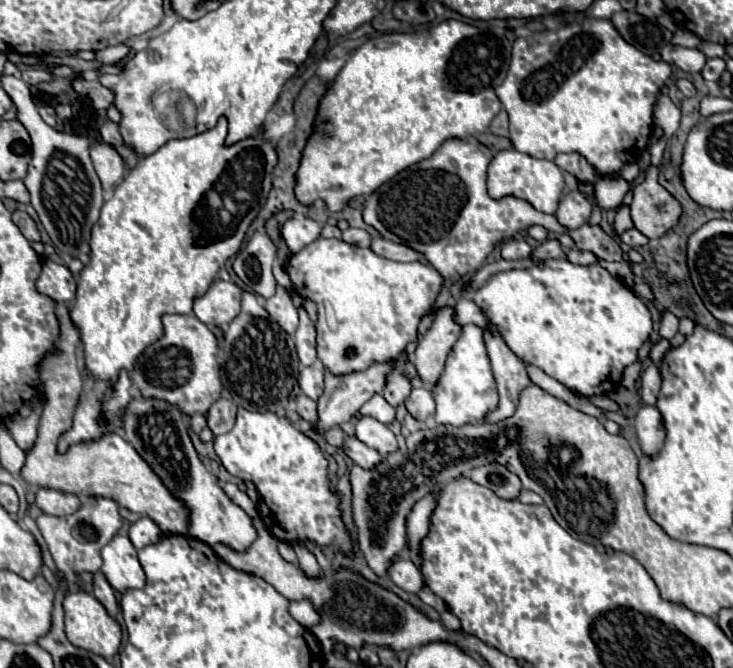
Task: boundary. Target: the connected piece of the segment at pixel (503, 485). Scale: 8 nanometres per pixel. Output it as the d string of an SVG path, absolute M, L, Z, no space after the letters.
M496 463L472 469L470 479L478 485L492 489L502 499L516 499L522 489L520 479L514 473L510 473L504 465L496 465Z

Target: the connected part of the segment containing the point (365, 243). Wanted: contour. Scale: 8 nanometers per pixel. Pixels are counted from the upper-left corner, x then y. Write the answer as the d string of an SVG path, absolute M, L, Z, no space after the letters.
M346 229L342 231L342 241L356 247L370 247L370 235L364 229Z

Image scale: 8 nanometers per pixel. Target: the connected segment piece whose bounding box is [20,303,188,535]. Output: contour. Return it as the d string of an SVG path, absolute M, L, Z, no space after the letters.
M59 303L55 310L60 325L56 351L48 351L38 364L42 380L43 411L38 423L38 437L32 449L26 451L20 477L28 485L68 491L78 497L108 497L128 511L150 517L166 535L188 535L188 509L178 501L144 463L134 447L116 433L106 433L96 441L70 445L64 453L58 451L58 437L72 427L72 417L82 395L82 377L76 365L76 329L68 319L68 306Z

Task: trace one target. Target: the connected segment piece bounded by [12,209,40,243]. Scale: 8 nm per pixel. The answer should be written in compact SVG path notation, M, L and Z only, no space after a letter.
M20 209L14 211L14 213L12 213L12 221L16 223L16 227L22 231L22 235L24 235L30 243L40 241L40 231L38 231L34 219L32 219L26 211L20 211Z

